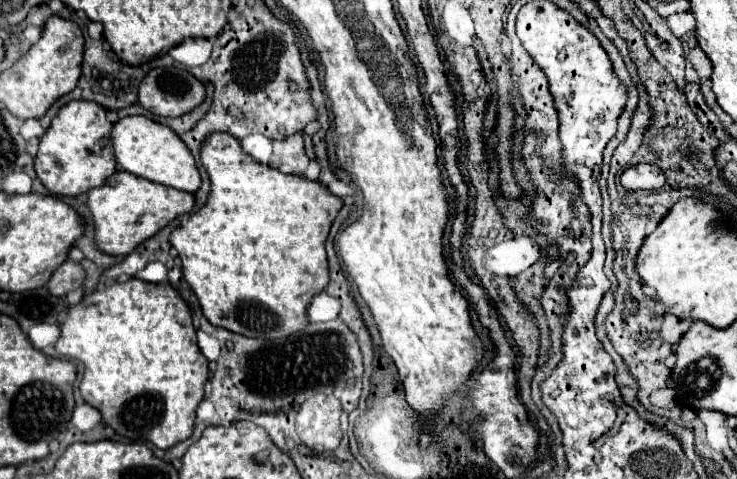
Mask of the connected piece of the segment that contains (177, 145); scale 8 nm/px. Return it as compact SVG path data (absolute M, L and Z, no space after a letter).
M128 116L114 124L112 144L116 154L116 164L122 170L128 170L146 180L172 186L176 190L196 192L200 188L200 172L194 156L190 154L184 140L164 124L158 124L146 116Z

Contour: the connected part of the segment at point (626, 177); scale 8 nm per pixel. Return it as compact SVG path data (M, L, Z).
M638 164L628 168L622 178L620 178L622 186L630 192L638 192L638 190L658 190L664 186L664 174L658 166L652 164Z

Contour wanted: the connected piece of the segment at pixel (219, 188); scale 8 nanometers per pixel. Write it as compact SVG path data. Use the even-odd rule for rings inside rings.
M216 132L202 146L202 164L210 174L212 190L204 208L182 220L170 242L182 258L184 280L196 292L204 316L214 326L252 338L282 338L308 326L306 308L330 282L326 238L342 202L322 182L296 174L284 174L256 162L242 150L238 138Z

